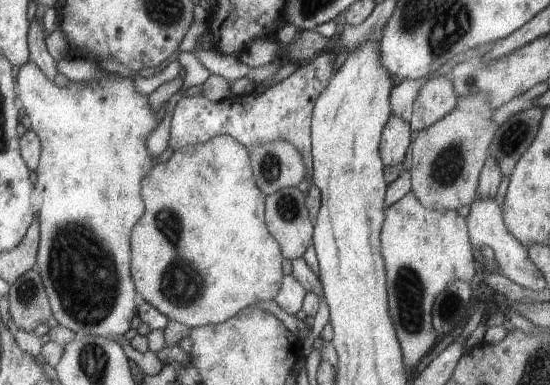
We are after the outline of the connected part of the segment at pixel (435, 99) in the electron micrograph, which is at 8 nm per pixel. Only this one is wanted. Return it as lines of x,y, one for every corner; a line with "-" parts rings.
446,75
424,80
413,105
409,124
413,131
422,131
441,120
457,106
457,93

